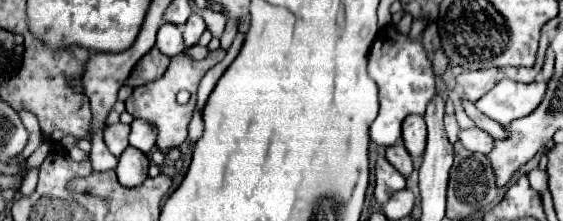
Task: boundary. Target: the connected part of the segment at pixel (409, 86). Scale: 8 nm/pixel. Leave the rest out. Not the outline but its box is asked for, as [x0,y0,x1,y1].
[369,18,435,146]

